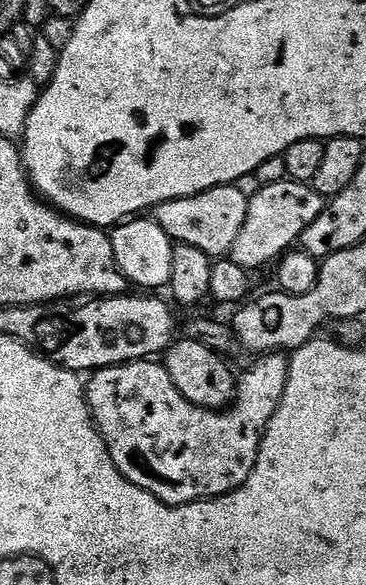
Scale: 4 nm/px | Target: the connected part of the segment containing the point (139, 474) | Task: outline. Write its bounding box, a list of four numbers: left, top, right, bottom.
[85,353,289,507]

